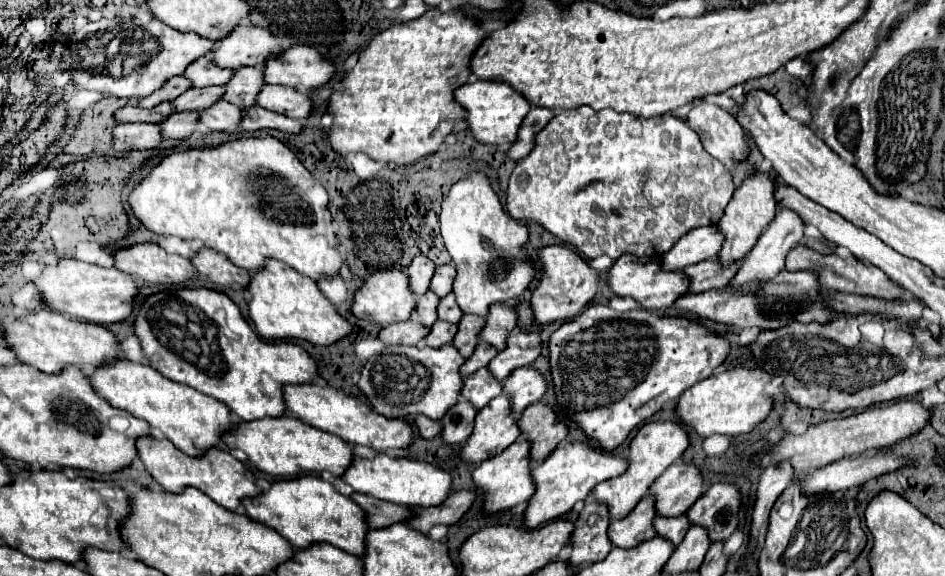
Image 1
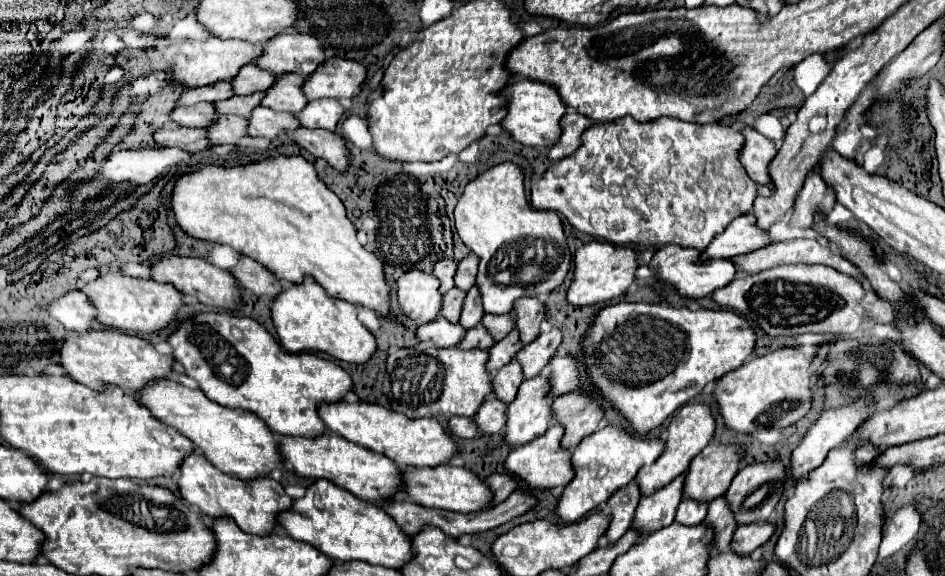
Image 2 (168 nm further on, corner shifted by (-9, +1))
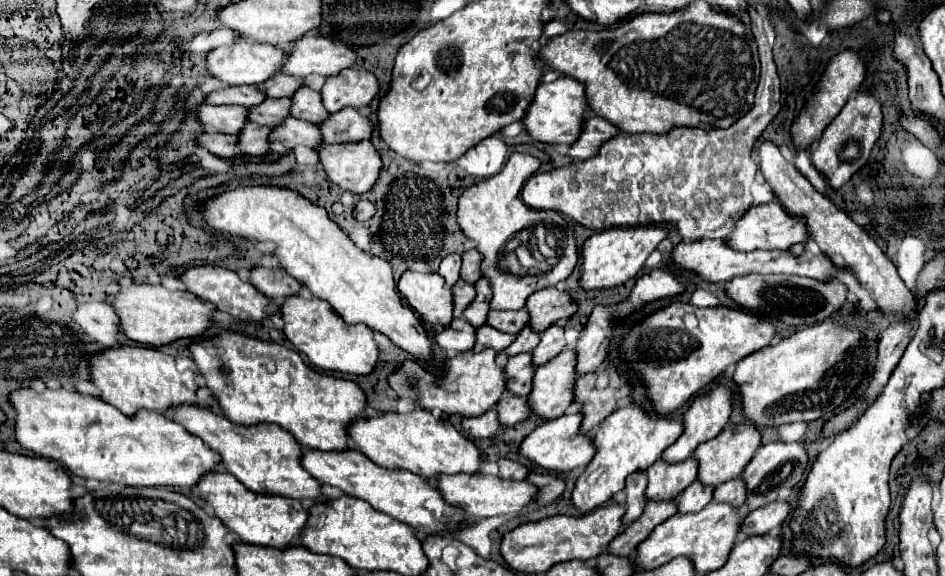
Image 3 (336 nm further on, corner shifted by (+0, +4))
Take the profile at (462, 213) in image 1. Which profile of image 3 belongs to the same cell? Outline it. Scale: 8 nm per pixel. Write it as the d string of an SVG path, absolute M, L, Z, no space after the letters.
M513 153L497 175L467 187L457 205L457 223L461 231L477 243L477 249L483 255L481 277L489 281L493 291L489 309L501 309L489 313L487 325L503 333L519 333L529 321L529 313L523 309L527 297L539 289L565 281L577 263L573 225L569 225L561 213L527 207L519 195L523 183L539 165L539 159L531 155Z

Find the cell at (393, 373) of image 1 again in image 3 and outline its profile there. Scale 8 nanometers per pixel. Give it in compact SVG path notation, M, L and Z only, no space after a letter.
M483 349L479 353L463 351L445 357L443 363L437 365L437 369L429 367L425 361L411 357L401 361L389 373L389 385L399 399L411 399L423 409L439 409L447 415L459 413L463 417L483 415L487 409L495 407L495 403L501 399L501 393L505 391L503 369L495 365L495 355L495 349Z

